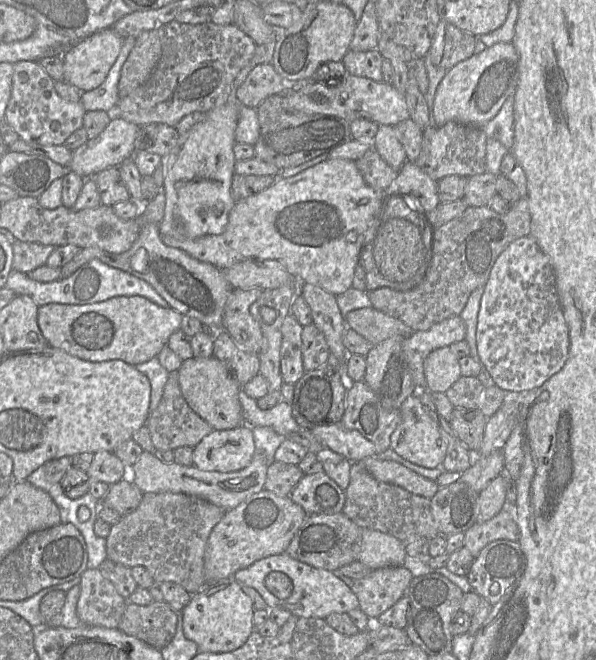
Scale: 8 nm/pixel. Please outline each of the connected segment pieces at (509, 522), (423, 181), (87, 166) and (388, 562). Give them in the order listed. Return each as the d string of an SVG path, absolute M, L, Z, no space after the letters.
M504 508L492 519L473 524L465 533L464 546L476 558L490 542L498 539L519 541L521 531L512 509Z
M405 161L402 165L389 192L410 197L424 212L431 211L440 204L437 182L411 161Z
M113 116L107 127L94 139L75 149L67 169L83 178L91 178L110 167L118 167L123 161L135 154L135 139L140 126Z
M362 528L362 541L357 561L370 569L403 566L406 544L392 535Z

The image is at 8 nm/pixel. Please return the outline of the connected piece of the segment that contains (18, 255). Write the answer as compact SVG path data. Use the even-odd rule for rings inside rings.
M14 239L12 240L12 269L27 274L44 266L55 248L52 245L41 245Z

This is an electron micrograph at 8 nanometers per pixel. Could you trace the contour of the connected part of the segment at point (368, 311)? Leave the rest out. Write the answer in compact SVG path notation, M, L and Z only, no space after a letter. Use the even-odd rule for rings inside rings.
M374 307L359 308L345 316L347 328L353 329L373 345L393 336L409 336L413 331L400 320Z

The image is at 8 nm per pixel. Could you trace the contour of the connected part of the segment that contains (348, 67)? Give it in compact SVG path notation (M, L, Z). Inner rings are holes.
M378 49L364 52L348 50L341 61L347 74L380 82L383 81L381 71L383 59Z

